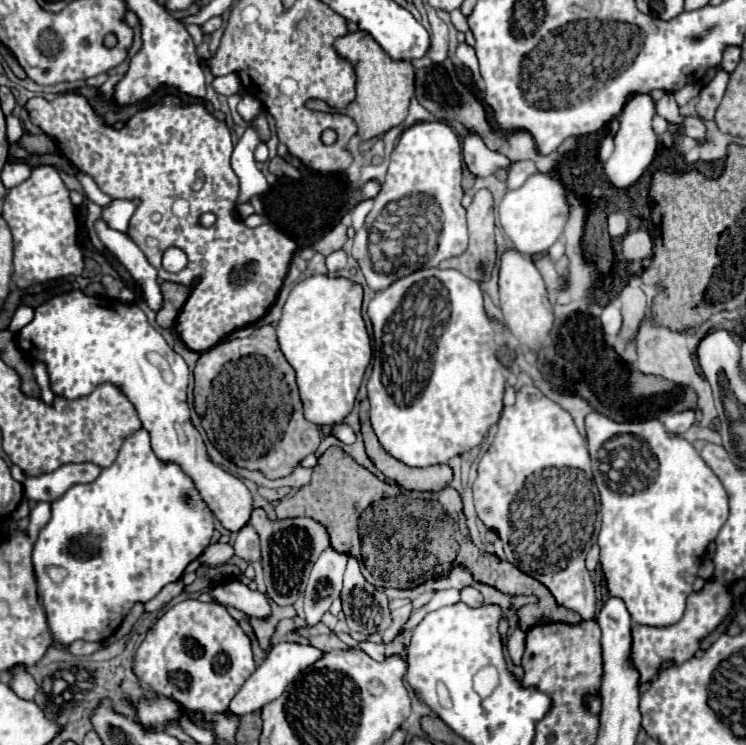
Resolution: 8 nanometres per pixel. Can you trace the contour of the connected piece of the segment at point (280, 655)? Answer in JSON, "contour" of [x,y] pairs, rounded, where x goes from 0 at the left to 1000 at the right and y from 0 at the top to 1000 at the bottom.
{"contour":[[[373,863],[365,868],[365,874],[359,877],[359,882],[354,885],[351,893],[343,895],[343,901],[332,909],[332,914],[324,919],[324,925],[314,933],[314,938],[306,946],[306,960],[316,960],[324,962],[330,957],[346,954],[354,946],[365,944],[367,938],[373,938],[378,933],[378,928],[383,925],[383,919],[410,895],[416,895],[426,882],[432,879],[429,871],[421,871],[416,866],[399,866],[399,863]]]}

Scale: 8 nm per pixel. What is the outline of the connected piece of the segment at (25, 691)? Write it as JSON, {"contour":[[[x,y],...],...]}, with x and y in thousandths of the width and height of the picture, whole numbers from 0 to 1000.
{"contour":[[[21,895],[21,898],[16,901],[13,925],[16,925],[24,936],[29,936],[29,938],[46,941],[46,933],[48,933],[48,928],[51,928],[51,919],[48,919],[48,914],[43,911],[43,906],[40,906],[32,895]]]}

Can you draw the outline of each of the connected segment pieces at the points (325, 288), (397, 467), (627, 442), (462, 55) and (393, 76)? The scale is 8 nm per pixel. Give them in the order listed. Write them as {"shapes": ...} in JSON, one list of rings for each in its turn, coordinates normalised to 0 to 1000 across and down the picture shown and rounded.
{"shapes":[[[[418,369],[389,391],[370,439],[375,468],[397,495],[408,560],[424,570],[461,565],[496,490],[499,463],[485,428],[485,396],[485,383],[472,374]]],[[[493,536],[483,538],[483,568],[485,568],[485,584],[488,597],[496,619],[525,646],[539,651],[542,656],[560,656],[560,659],[592,659],[606,646],[606,630],[601,624],[579,624],[571,630],[558,630],[536,621],[525,611],[520,611],[512,597],[507,595],[496,562],[493,562]]],[[[794,552],[791,557],[786,557],[783,568],[786,568],[788,608],[791,608],[791,616],[794,616],[794,635],[796,635],[796,646],[799,646],[799,654],[804,659],[804,672],[807,672],[807,710],[804,710],[804,718],[802,718],[804,721],[802,732],[804,732],[804,758],[807,758],[807,766],[810,766],[812,788],[815,788],[820,801],[831,801],[839,809],[839,817],[842,817],[850,836],[871,839],[871,842],[901,839],[901,836],[912,834],[912,828],[917,826],[920,801],[928,796],[928,785],[930,785],[930,777],[936,772],[936,758],[938,758],[938,750],[941,750],[949,729],[960,723],[962,713],[968,710],[971,699],[976,697],[973,656],[971,656],[968,646],[960,640],[960,635],[954,635],[954,630],[946,624],[946,619],[930,603],[930,597],[922,595],[914,587],[898,584],[882,562],[853,565],[853,568],[828,568],[828,565],[820,565],[820,562]]],[[[625,58],[614,60],[614,66],[611,66],[611,77],[619,82],[619,87],[625,87],[625,90],[633,95],[635,109],[643,109],[643,106],[646,106],[646,103],[643,103],[643,95],[641,95],[641,79],[638,79],[635,66],[633,66],[630,60],[625,60]]],[[[475,42],[448,55],[453,74],[466,79],[477,93],[477,133],[458,146],[461,154],[472,157],[480,168],[483,187],[501,187],[515,181],[520,173],[542,165],[547,138],[555,130],[555,90],[550,82],[525,82],[504,55],[488,44]]]]}

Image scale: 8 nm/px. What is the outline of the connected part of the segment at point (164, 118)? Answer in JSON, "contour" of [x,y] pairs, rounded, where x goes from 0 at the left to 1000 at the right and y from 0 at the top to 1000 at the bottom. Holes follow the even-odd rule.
{"contour":[[[80,128],[70,136],[46,130],[35,138],[35,146],[40,152],[40,162],[51,168],[59,179],[70,181],[78,189],[80,203],[102,221],[102,227],[123,235],[129,248],[142,262],[185,267],[185,278],[174,294],[172,315],[193,337],[198,350],[209,358],[214,377],[233,377],[233,380],[257,385],[255,399],[249,401],[247,412],[241,415],[236,426],[233,442],[241,458],[252,468],[273,474],[282,466],[287,466],[308,444],[335,436],[346,431],[351,423],[357,423],[357,417],[362,415],[362,409],[367,407],[373,396],[373,388],[383,372],[386,356],[399,329],[397,323],[391,323],[391,318],[375,313],[365,299],[335,307],[327,302],[322,291],[316,291],[316,267],[322,256],[319,256],[319,238],[308,224],[311,187],[308,187],[308,176],[303,165],[290,162],[273,146],[271,138],[247,138],[233,128],[220,128],[214,133],[217,138],[209,138],[182,152],[161,176],[150,170],[139,170],[134,157],[126,154],[126,146],[121,144],[121,138],[107,128]],[[265,232],[271,232],[273,248],[271,254],[260,256],[257,251],[265,240]],[[236,267],[249,267],[255,275],[255,283],[247,291],[236,291],[236,286],[231,283],[231,275]],[[273,283],[282,283],[290,289],[290,302],[279,307],[268,305],[265,291]],[[231,329],[247,334],[252,342],[252,356],[241,366],[225,366],[217,361],[217,353],[214,353],[217,340]]]}

